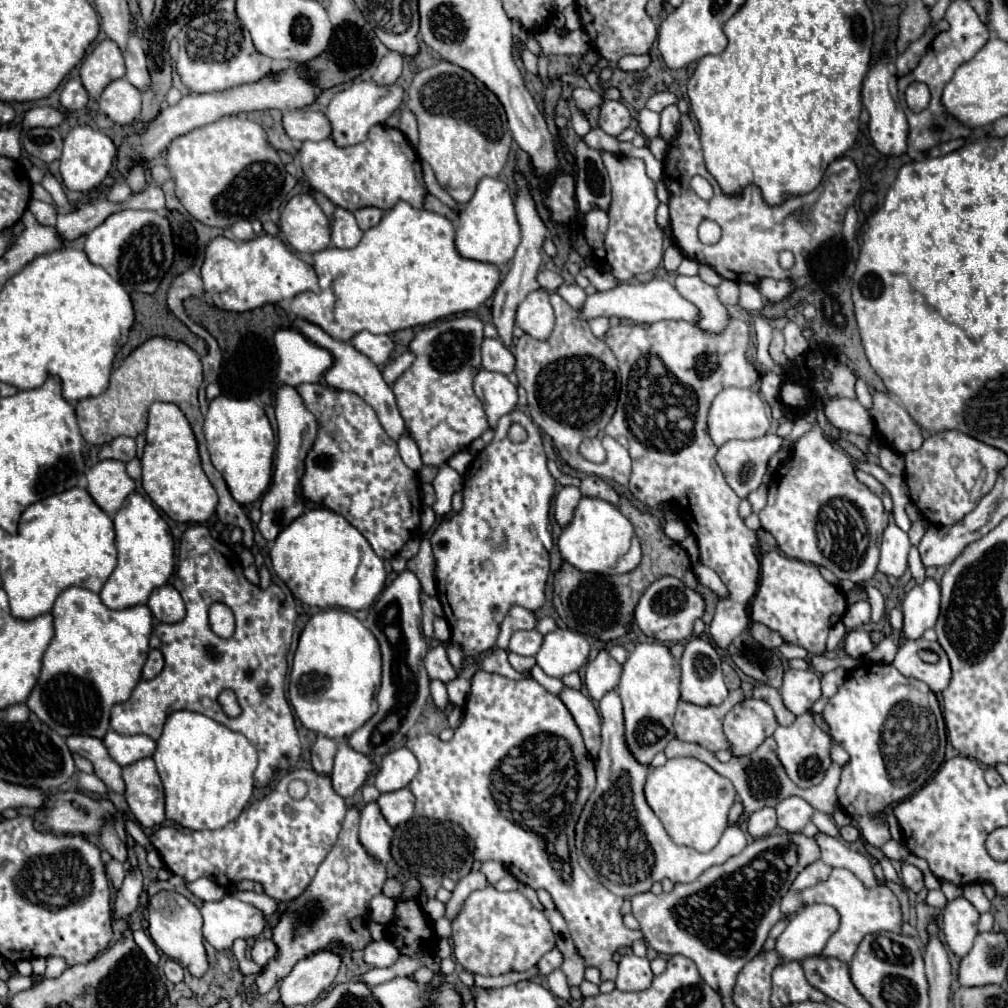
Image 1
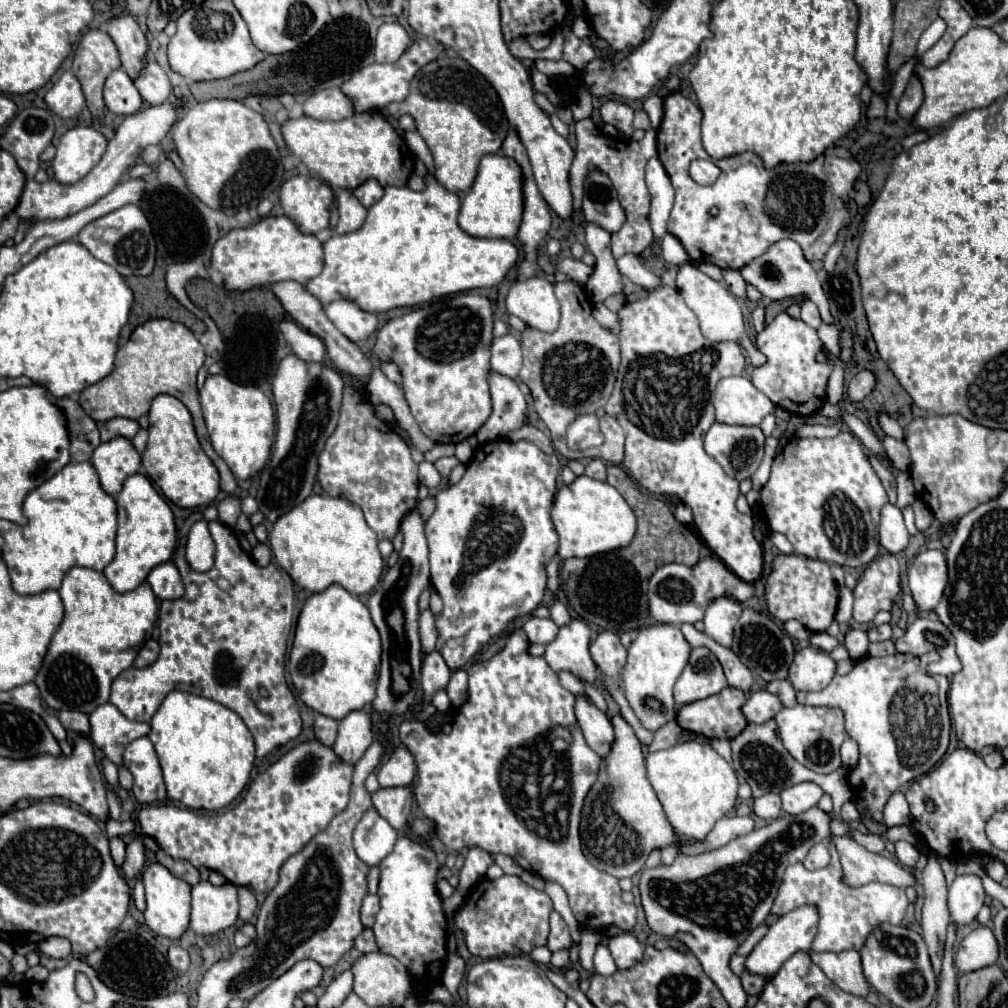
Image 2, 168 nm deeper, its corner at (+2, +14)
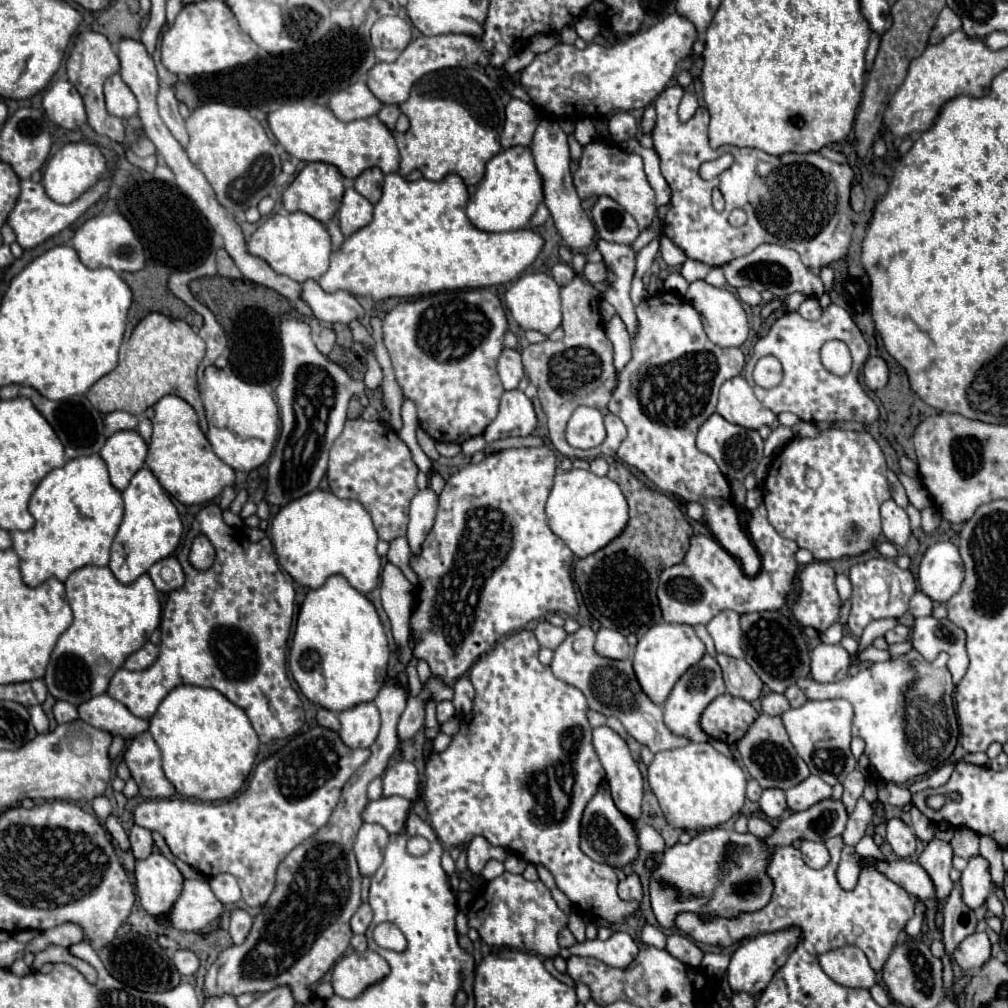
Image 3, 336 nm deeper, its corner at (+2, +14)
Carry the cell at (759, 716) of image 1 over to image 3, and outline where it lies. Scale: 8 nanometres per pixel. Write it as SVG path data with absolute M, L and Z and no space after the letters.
M771 692L767 694L763 700L761 700L761 708L765 714L769 716L781 716L787 708L789 708L789 702L783 694L777 694L777 692Z

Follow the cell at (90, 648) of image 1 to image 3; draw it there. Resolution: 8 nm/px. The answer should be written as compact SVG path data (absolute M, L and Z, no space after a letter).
M83 566L71 572L71 576L65 580L65 592L73 610L73 622L57 640L43 682L55 700L65 700L73 706L81 706L83 702L107 692L113 674L125 664L125 660L133 652L137 652L145 644L147 634L159 626L161 602L149 574L143 574L131 584L121 584L109 568L99 566Z

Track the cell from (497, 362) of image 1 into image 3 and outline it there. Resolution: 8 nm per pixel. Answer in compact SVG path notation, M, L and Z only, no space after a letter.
M503 348L499 360L497 360L497 372L499 378L505 386L505 390L517 388L519 380L523 378L523 364L521 364L521 354L519 350L513 348Z

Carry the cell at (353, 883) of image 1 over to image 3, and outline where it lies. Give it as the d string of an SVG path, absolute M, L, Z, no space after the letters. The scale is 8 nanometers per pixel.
M389 680L373 702L381 712L381 730L375 744L369 748L369 760L345 784L339 806L329 822L291 850L279 864L275 890L261 914L255 916L251 936L241 946L223 950L207 970L203 984L205 998L211 998L211 994L263 994L275 986L289 984L295 1000L303 1006L309 1000L311 986L315 986L349 948L353 936L349 920L361 906L361 872L351 848L363 824L361 814L369 802L367 784L383 774L399 746L397 722L405 710L407 694L397 680Z

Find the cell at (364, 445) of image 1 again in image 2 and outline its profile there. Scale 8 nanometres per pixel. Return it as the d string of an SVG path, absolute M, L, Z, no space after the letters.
M345 388L337 430L319 454L317 480L329 496L345 498L361 506L367 524L379 540L393 540L403 516L419 502L417 464L411 458L407 442L375 416L371 404L353 388Z

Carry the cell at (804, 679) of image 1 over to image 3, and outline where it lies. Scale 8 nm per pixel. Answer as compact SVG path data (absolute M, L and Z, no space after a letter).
M819 644L811 652L811 678L815 682L837 682L847 676L849 654L839 644Z

